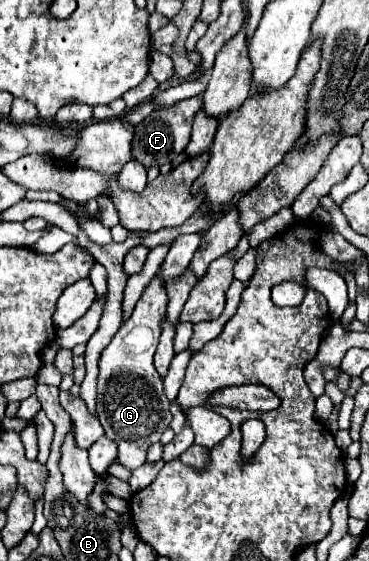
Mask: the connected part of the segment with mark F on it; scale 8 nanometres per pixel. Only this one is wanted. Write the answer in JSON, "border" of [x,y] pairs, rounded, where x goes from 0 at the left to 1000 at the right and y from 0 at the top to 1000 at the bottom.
{"border":[[[545,169],[518,173],[518,176],[496,176],[480,187],[458,191],[458,194],[436,194],[436,198],[415,198],[404,209],[393,209],[371,226],[366,226],[366,244],[355,255],[355,269],[360,269],[360,283],[377,287],[393,301],[415,298],[415,294],[447,294],[458,291],[458,283],[469,276],[496,273],[496,266],[512,255],[512,241],[518,241],[518,219],[528,201],[545,194]]]}

